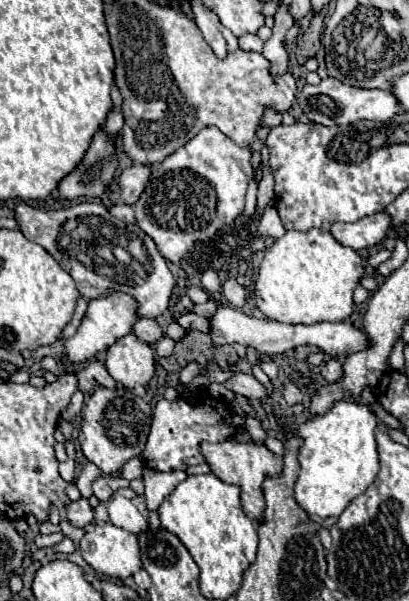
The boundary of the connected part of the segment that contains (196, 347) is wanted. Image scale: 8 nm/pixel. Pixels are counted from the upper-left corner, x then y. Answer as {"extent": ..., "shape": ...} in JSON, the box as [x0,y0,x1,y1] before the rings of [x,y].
{"extent":[159,331,211,373],"shape":[[[193,331],[187,333],[173,349],[173,353],[165,359],[159,359],[159,363],[165,367],[167,373],[181,371],[189,361],[207,363],[207,347],[211,347],[211,341],[205,333]]]}

